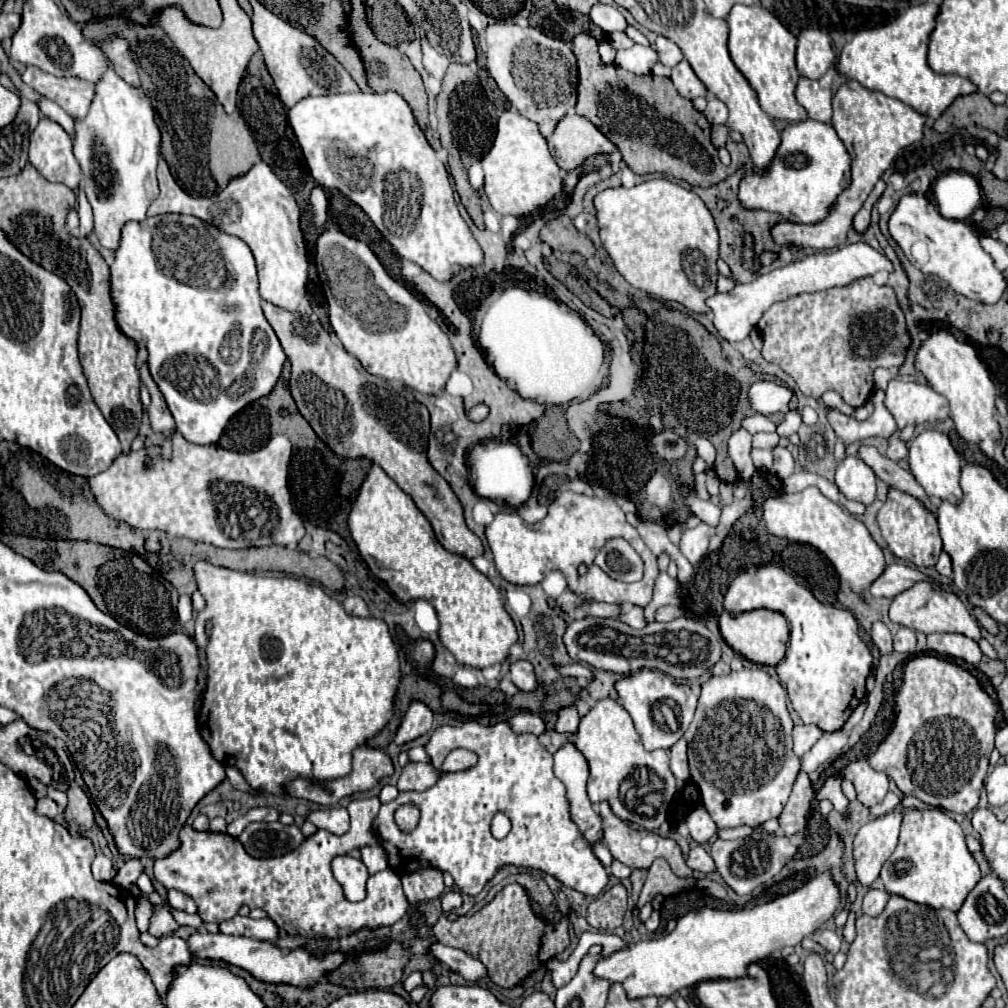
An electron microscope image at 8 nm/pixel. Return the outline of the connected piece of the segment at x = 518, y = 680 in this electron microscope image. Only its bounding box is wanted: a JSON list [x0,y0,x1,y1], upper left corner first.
[510,661,536,691]

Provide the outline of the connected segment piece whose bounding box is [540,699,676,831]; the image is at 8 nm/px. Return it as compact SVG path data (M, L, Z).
M596 701L596 705L580 719L580 725L574 733L544 731L540 741L550 753L558 751L562 745L566 745L566 741L576 745L590 767L588 797L594 805L608 801L620 819L636 823L648 831L658 829L660 823L666 821L668 805L676 793L676 777L670 773L668 755L666 751L644 749L628 711L618 701Z

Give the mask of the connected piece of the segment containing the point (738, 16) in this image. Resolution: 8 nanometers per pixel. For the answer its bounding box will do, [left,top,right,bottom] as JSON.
[726,3,808,121]

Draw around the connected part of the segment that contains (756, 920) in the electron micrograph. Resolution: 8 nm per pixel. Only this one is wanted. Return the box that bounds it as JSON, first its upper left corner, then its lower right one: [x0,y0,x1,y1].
[594,871,840,999]

